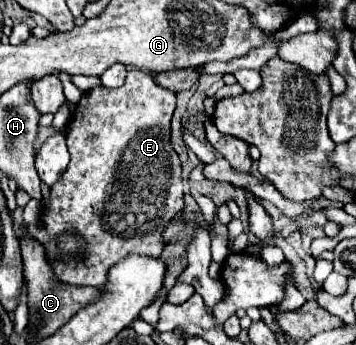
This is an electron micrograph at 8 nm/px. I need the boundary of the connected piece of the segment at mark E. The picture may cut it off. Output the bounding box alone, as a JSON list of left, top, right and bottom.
[44,69,184,287]

